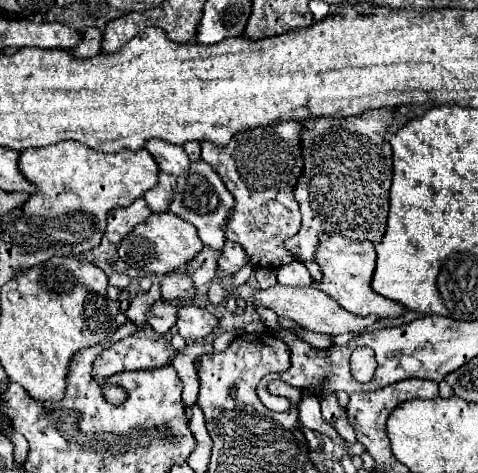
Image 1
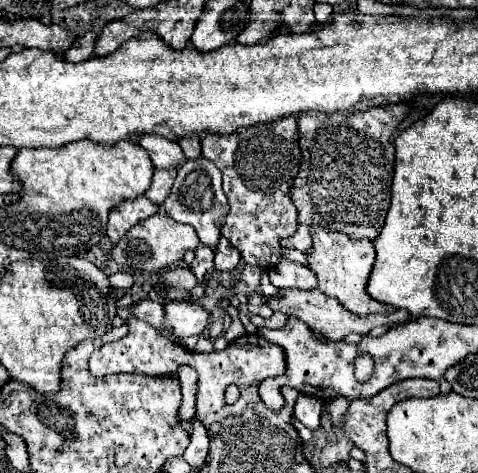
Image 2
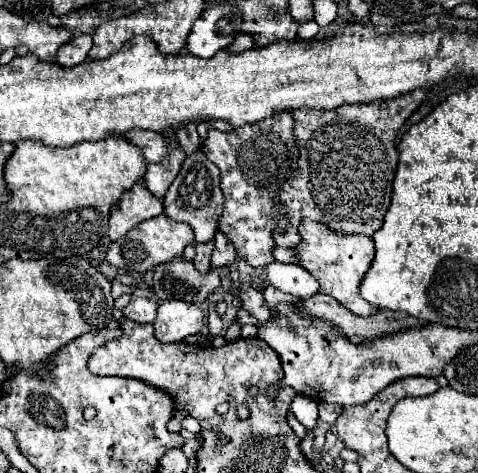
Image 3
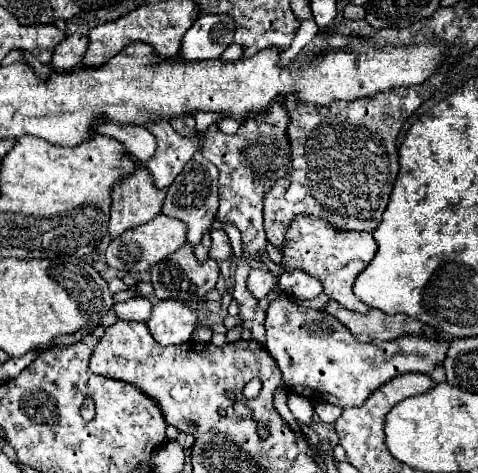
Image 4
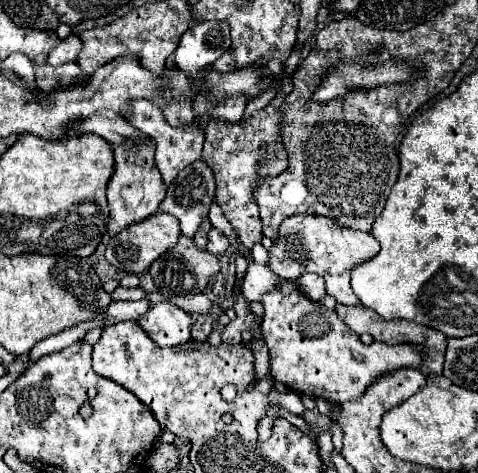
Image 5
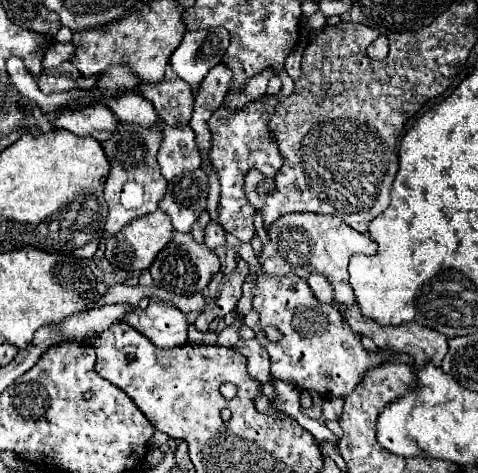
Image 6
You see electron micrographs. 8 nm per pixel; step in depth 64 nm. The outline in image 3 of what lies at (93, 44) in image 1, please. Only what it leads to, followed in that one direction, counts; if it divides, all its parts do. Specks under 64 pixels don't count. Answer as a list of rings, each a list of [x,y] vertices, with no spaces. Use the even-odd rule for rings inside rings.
[[[82,34],[82,36],[74,36],[68,44],[64,44],[64,48],[60,48],[60,52],[56,54],[56,62],[60,66],[76,66],[88,60],[88,52],[92,48],[92,36],[90,34]]]

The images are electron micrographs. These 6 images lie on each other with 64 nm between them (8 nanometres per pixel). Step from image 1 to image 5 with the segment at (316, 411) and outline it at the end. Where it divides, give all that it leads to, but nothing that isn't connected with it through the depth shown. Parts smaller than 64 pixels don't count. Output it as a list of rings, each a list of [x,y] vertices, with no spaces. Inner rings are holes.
[[[274,390],[270,392],[270,400],[272,400],[272,404],[274,402],[278,402],[280,406],[284,406],[288,412],[292,412],[292,414],[296,414],[296,416],[304,416],[306,414],[306,406],[302,404],[302,398],[300,398],[300,394],[296,394],[296,392],[286,392],[286,394],[276,394]]]

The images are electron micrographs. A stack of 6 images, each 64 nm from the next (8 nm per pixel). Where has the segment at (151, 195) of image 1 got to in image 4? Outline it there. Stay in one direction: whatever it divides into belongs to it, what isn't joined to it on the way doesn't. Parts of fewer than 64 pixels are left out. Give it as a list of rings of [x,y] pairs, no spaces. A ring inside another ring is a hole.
[[[170,122],[158,124],[150,130],[158,140],[158,150],[156,156],[146,162],[146,168],[154,186],[158,190],[166,190],[198,150],[198,134],[194,138],[184,138],[170,126]]]

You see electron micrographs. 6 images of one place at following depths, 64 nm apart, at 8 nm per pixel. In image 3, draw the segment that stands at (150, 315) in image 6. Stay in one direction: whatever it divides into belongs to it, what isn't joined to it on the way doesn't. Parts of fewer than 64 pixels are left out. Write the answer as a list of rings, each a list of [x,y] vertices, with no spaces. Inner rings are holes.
[[[162,300],[154,320],[154,332],[160,342],[182,342],[190,334],[198,334],[204,326],[204,312],[184,300]]]

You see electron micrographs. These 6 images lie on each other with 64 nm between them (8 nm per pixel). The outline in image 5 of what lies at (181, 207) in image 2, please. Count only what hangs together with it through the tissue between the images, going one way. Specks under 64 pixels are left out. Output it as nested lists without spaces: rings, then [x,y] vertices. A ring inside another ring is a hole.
[[[200,158],[200,160],[196,160],[194,164],[186,166],[186,168],[176,176],[176,180],[168,186],[166,198],[164,198],[162,204],[160,204],[160,212],[166,212],[166,214],[176,216],[176,218],[180,220],[180,230],[182,230],[182,234],[188,236],[188,238],[194,238],[194,234],[198,232],[200,224],[208,218],[208,210],[210,210],[210,206],[212,206],[214,190],[216,190],[214,172],[212,172],[212,168]]]

